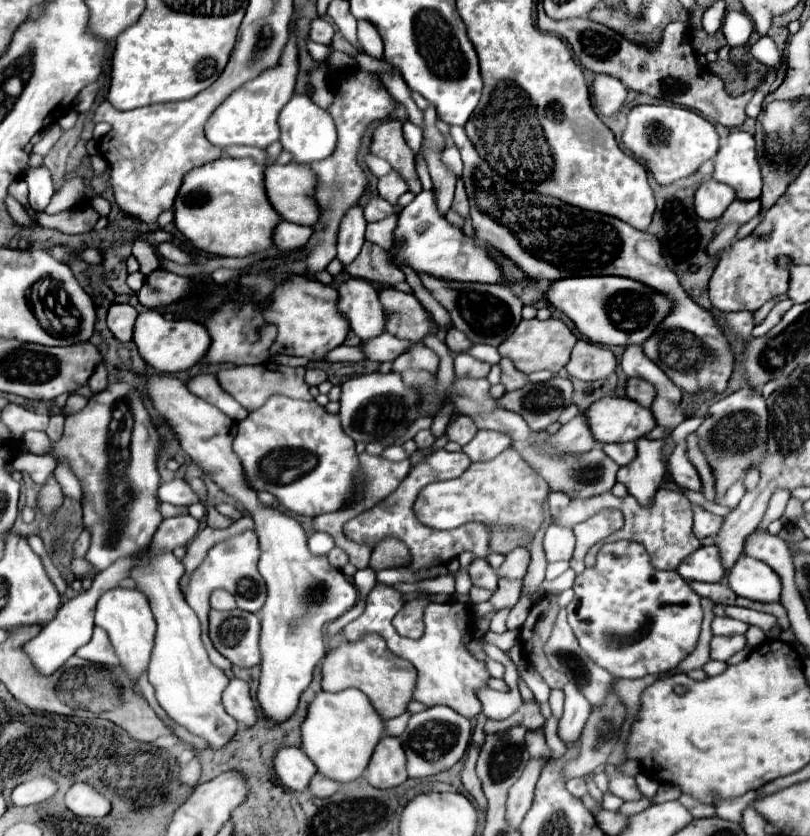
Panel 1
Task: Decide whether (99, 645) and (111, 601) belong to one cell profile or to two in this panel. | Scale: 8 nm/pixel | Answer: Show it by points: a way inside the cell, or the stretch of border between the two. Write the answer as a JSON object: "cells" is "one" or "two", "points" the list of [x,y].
{"cells":"two","points":[[94,626],[102,627],[107,632],[111,645],[113,646],[115,655],[118,657],[119,663]]}

